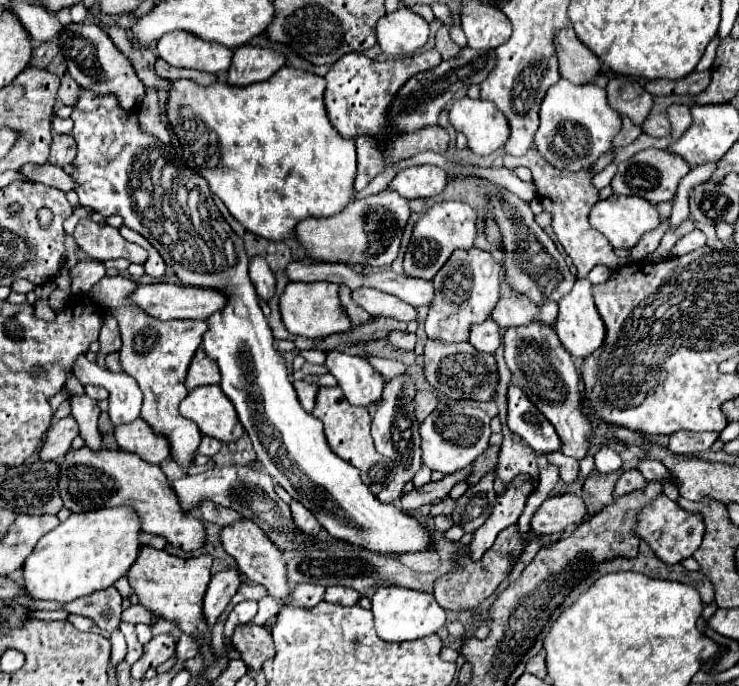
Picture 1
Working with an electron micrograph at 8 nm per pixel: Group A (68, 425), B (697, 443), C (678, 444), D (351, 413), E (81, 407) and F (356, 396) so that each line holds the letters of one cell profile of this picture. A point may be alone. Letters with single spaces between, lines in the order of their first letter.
A
B C
D
E
F

